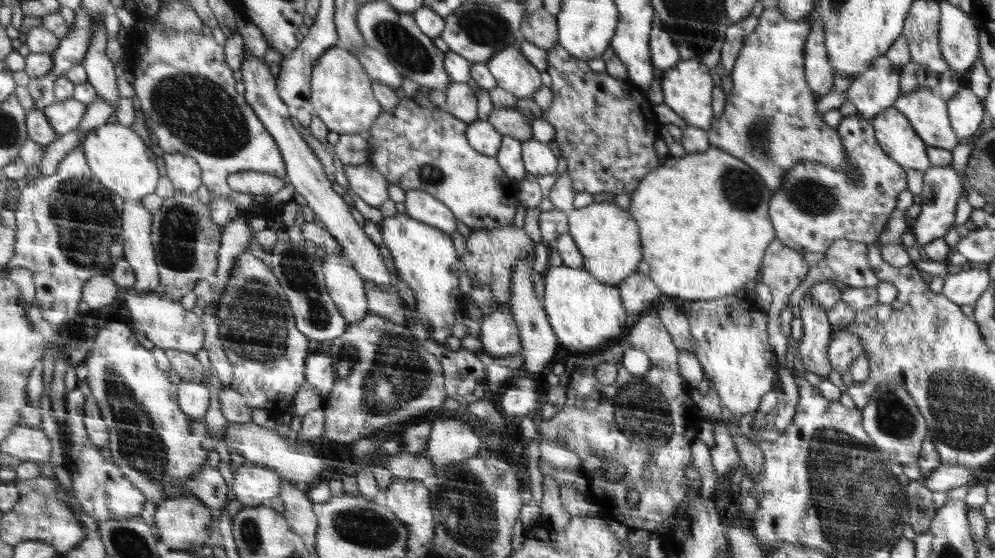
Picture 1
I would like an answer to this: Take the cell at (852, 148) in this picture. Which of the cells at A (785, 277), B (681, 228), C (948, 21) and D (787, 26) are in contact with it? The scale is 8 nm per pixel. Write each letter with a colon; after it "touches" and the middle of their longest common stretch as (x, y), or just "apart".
A: touches (788, 246)
B: touches (771, 215)
C: apart
D: touches (818, 162)

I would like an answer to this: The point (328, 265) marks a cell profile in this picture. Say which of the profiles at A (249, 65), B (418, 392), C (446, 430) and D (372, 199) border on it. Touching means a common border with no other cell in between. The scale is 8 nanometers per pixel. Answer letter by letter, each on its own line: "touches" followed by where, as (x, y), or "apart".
A: touches (352, 265)
B: touches (359, 319)
C: apart
D: apart

